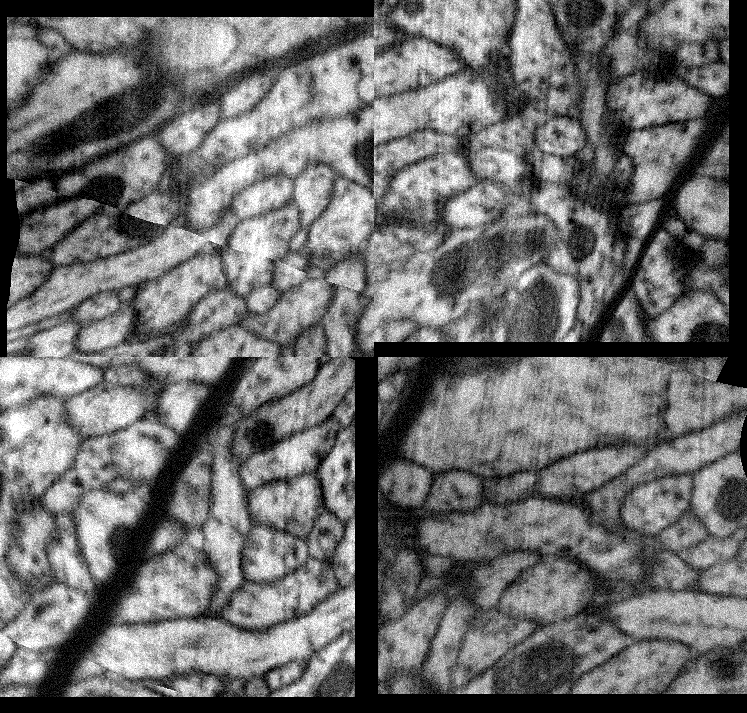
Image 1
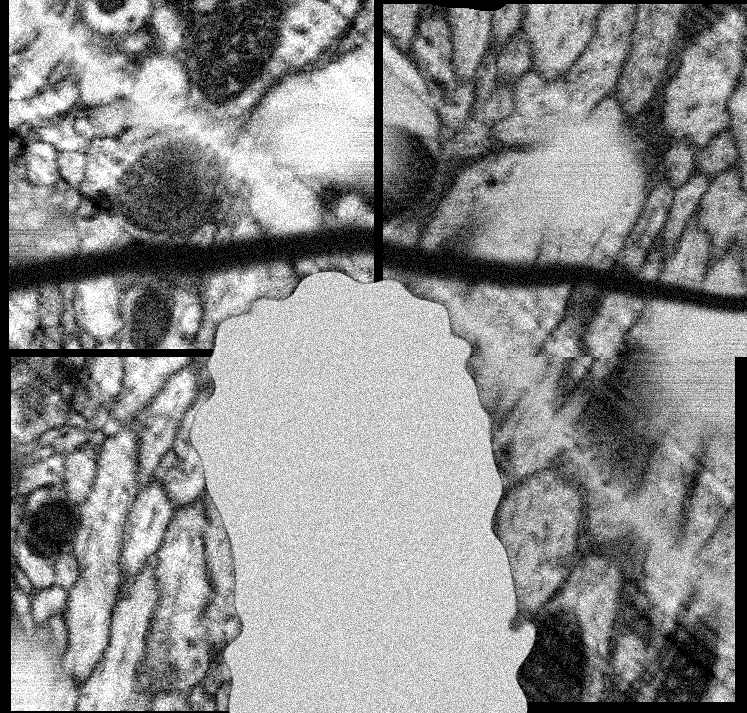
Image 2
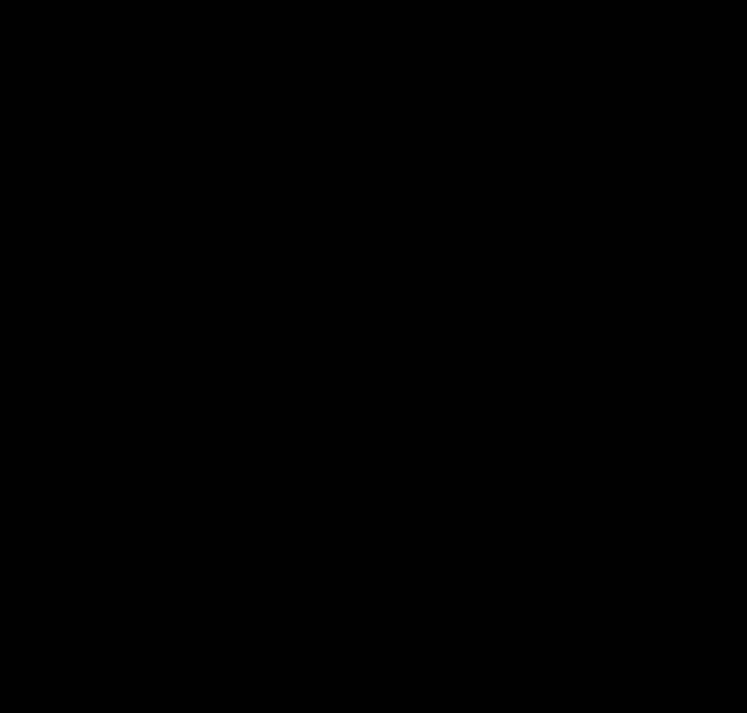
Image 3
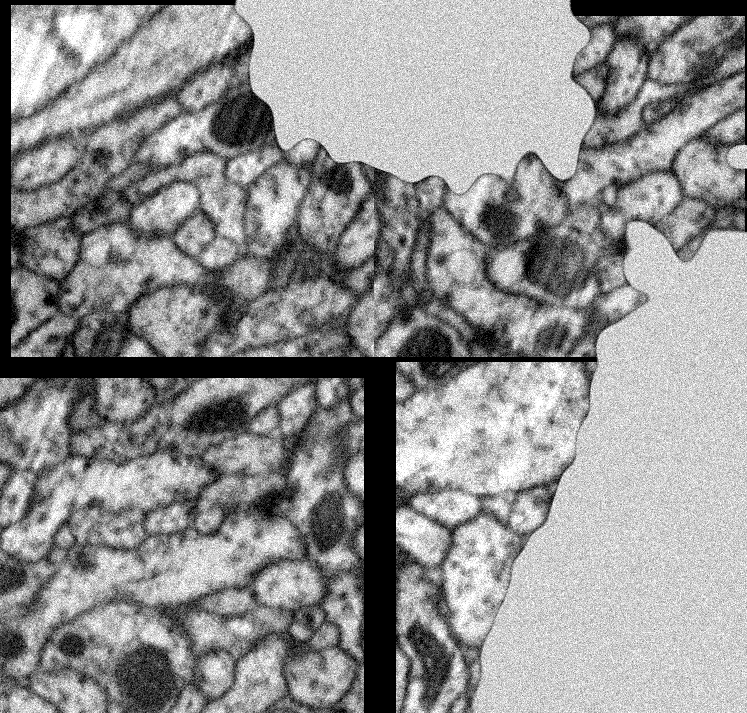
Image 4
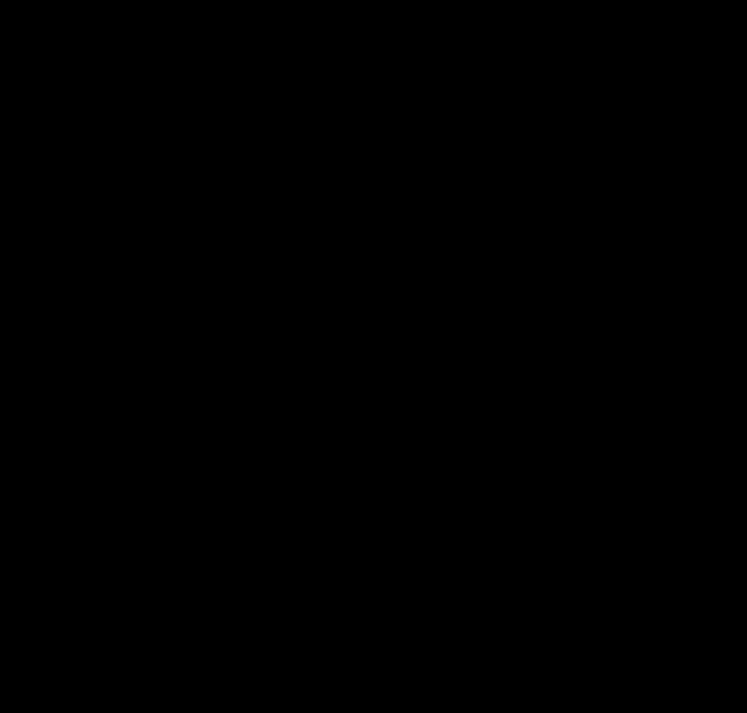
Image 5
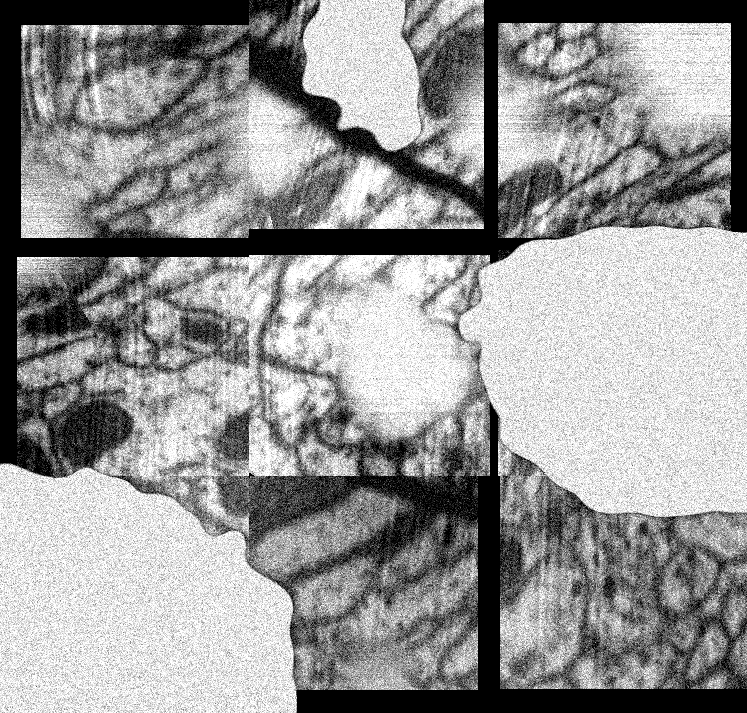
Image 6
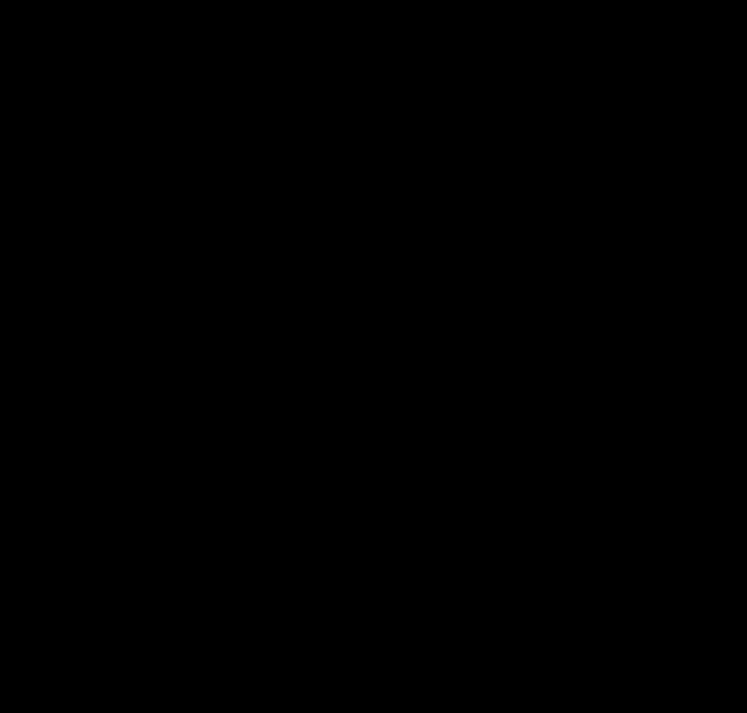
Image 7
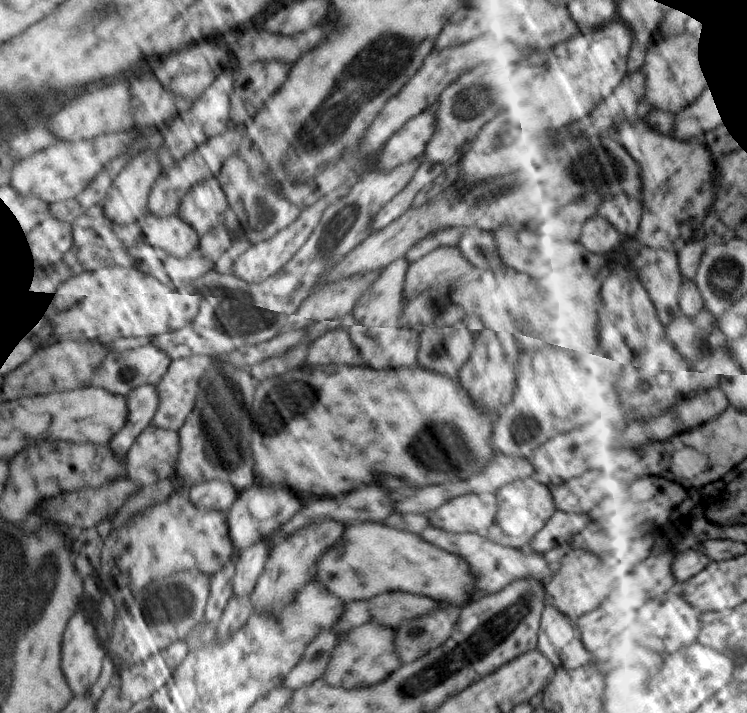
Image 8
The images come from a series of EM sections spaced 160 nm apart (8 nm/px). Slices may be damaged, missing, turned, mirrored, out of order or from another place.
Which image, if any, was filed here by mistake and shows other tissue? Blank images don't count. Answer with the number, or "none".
2

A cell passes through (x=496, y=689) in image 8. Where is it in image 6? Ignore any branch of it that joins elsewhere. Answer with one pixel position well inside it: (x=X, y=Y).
(x=250, y=456)

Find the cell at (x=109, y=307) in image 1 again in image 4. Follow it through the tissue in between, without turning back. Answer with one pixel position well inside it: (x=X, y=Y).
(x=52, y=251)

